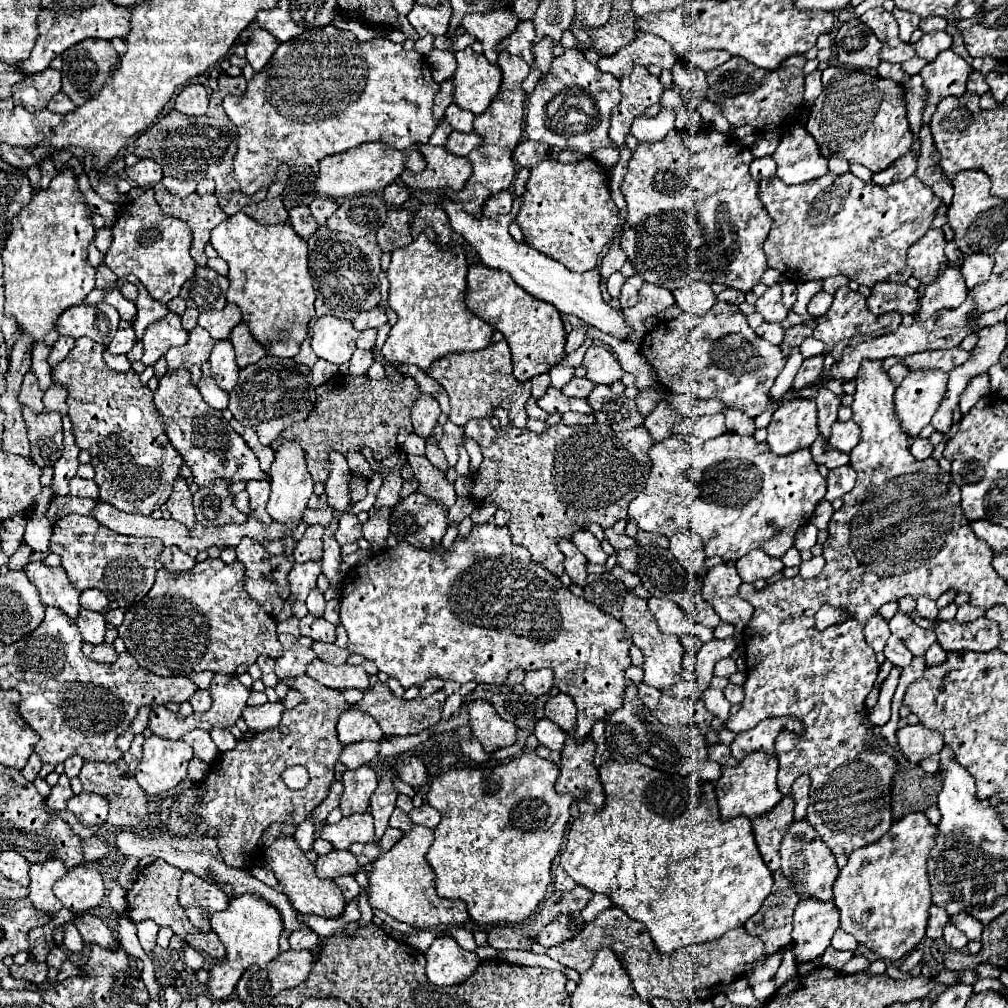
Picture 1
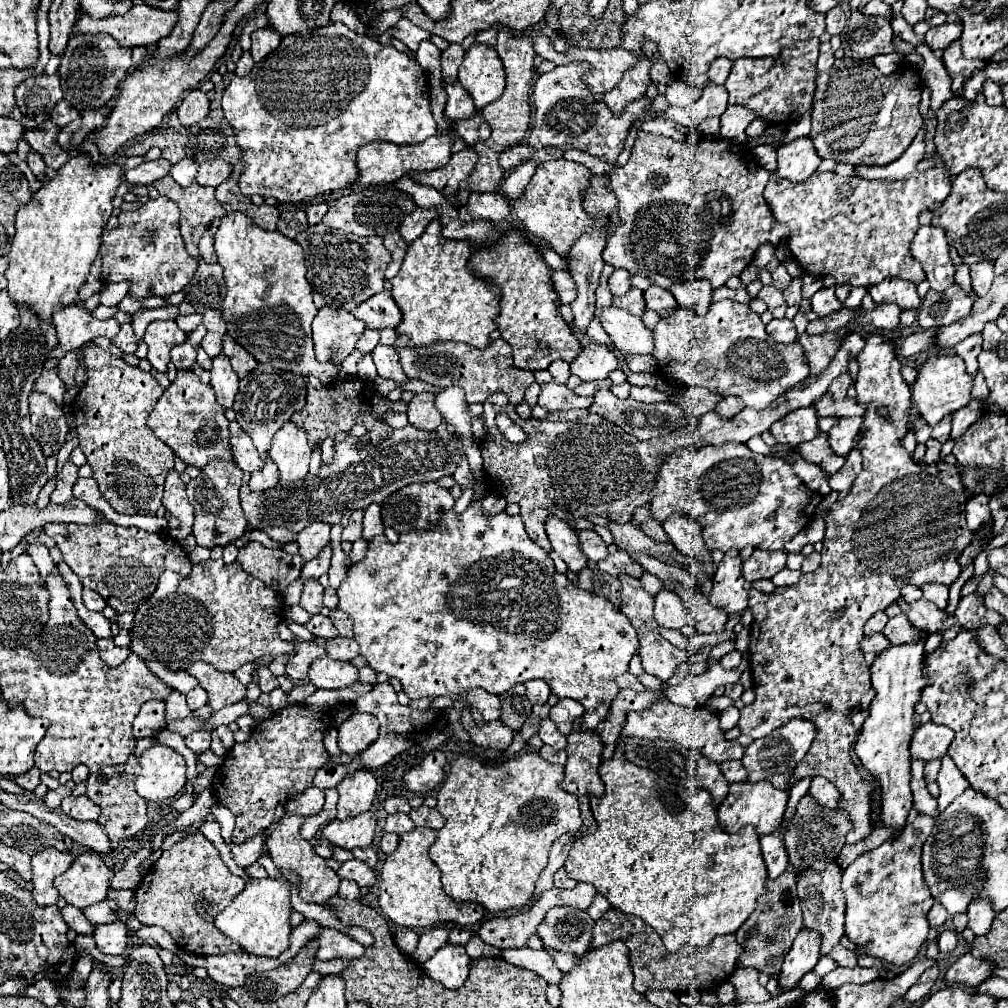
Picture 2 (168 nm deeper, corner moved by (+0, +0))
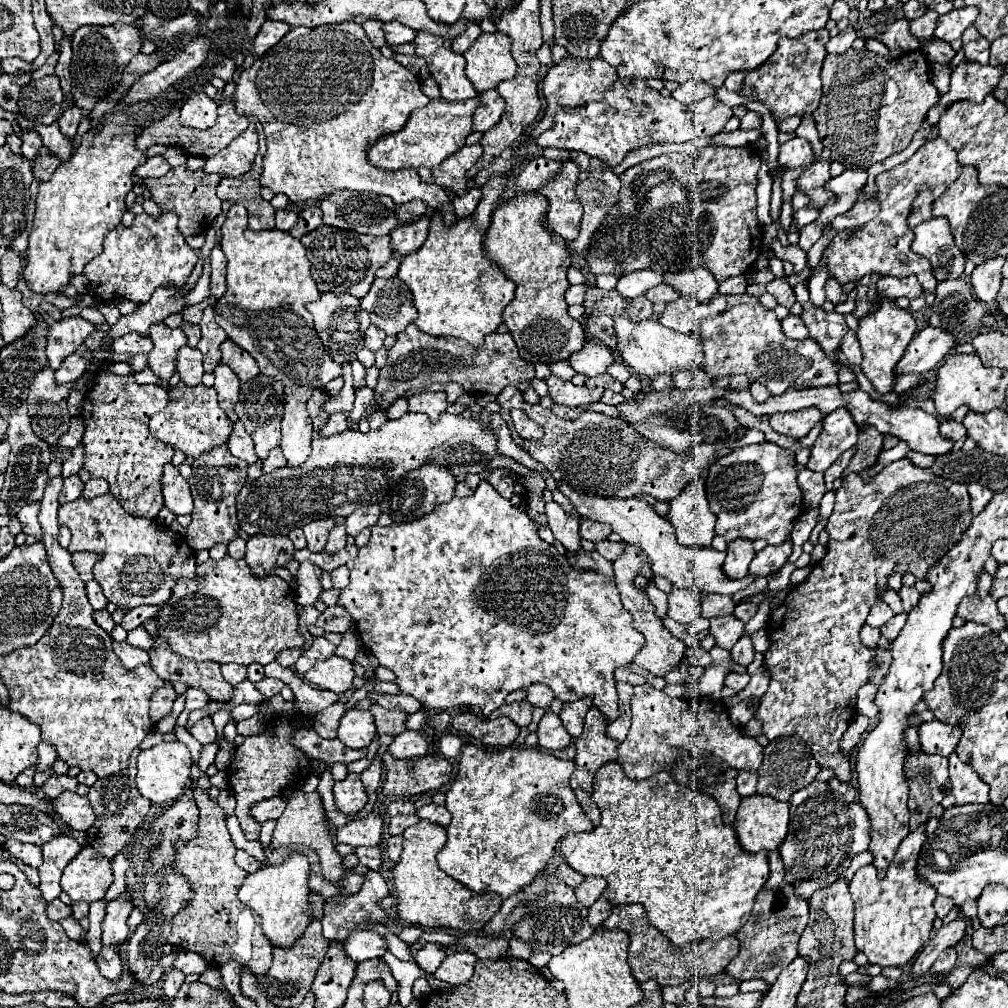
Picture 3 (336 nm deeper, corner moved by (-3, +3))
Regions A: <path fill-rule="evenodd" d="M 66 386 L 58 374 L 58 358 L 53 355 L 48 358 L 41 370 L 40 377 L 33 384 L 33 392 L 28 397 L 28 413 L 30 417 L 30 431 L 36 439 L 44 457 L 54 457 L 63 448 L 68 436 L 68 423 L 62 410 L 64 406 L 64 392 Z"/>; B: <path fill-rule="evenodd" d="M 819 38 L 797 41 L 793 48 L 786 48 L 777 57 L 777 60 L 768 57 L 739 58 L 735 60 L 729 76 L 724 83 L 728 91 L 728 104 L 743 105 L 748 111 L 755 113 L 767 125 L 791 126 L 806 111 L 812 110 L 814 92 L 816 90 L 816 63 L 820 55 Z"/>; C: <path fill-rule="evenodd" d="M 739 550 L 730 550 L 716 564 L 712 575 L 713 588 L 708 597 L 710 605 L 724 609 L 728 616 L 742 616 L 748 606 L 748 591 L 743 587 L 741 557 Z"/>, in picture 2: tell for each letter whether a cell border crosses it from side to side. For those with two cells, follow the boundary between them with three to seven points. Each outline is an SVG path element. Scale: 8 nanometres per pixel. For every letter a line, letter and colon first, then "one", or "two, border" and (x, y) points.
A: two, border (33, 392), (44, 393), (61, 406)
B: one
C: one

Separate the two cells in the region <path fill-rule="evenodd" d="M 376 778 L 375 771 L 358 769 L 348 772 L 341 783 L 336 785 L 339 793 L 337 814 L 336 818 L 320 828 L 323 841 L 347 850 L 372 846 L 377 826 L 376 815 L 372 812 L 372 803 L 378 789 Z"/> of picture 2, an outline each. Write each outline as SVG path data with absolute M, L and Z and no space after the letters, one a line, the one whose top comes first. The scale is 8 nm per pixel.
M367 769L354 770L344 776L341 783L336 785L339 793L337 819L353 819L364 811L372 810L378 789L376 778L375 771Z
M370 810L360 813L353 819L334 818L327 825L323 825L320 831L323 841L350 850L372 846L376 826L376 815Z

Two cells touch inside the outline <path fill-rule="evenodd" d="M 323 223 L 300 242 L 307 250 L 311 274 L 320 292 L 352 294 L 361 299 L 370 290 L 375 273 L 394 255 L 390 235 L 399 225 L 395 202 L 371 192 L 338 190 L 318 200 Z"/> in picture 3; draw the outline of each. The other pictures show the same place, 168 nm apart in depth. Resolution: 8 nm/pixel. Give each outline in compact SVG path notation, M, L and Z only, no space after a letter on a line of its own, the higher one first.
M338 190L318 200L324 225L340 230L350 230L360 234L373 236L389 235L399 225L396 217L395 202L389 196L371 192Z
M323 223L312 233L305 234L300 242L307 250L311 274L320 292L352 294L361 299L370 290L375 273L394 255L390 248L390 235L373 236L350 230L340 230Z

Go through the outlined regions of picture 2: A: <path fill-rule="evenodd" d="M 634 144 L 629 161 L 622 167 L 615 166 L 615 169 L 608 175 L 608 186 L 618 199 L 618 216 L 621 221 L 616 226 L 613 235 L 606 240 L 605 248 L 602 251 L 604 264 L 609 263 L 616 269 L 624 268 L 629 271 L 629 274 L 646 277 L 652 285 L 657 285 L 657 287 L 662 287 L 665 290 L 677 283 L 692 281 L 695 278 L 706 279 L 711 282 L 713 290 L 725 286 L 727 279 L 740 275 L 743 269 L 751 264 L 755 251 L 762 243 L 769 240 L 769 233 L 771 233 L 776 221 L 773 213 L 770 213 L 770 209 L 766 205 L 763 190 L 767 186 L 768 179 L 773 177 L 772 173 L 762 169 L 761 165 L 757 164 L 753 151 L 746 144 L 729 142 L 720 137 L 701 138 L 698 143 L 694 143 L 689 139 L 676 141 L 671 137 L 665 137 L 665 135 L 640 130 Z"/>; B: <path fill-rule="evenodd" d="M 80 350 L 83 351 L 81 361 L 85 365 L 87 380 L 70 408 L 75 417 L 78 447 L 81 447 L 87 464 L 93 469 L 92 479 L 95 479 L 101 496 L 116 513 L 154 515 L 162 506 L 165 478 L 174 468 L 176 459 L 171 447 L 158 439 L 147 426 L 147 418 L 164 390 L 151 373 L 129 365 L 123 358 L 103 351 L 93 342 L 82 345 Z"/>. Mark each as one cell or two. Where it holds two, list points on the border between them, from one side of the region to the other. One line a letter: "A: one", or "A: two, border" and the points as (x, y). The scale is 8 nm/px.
A: one
B: one

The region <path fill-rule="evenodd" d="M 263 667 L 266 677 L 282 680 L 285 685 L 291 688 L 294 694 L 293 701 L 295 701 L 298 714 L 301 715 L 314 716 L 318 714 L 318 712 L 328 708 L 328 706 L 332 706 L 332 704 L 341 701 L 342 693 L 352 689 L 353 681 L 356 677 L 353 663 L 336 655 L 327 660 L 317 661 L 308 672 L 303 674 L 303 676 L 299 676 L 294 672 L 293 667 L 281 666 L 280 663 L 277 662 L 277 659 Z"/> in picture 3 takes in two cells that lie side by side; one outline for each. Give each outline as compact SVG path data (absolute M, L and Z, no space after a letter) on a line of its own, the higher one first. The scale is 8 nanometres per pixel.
M336 655L327 660L317 661L303 674L305 682L310 686L339 695L352 689L355 677L353 663Z
M277 659L263 667L266 677L282 680L285 685L291 688L298 714L314 716L328 706L342 700L339 694L310 686L308 682L305 682L303 676L294 672L293 667L281 666Z

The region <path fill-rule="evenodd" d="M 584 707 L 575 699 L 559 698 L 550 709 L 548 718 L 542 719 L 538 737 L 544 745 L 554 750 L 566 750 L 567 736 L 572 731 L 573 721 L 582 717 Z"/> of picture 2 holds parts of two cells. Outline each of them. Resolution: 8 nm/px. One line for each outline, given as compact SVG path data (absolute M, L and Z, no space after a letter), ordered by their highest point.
M559 698L559 701L555 703L550 709L548 719L551 719L559 732L568 736L572 731L573 721L582 717L584 713L584 707L575 701L575 699Z
M546 718L541 720L537 735L544 745L548 745L554 750L566 750L567 736L559 732L559 729L557 729L551 719Z

